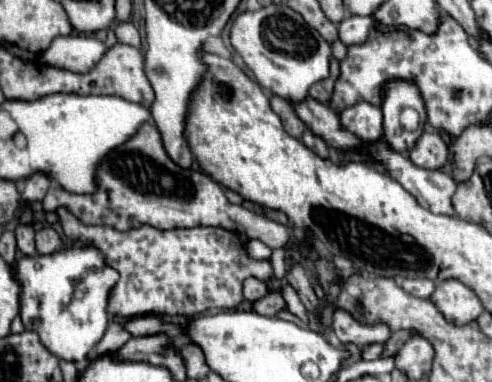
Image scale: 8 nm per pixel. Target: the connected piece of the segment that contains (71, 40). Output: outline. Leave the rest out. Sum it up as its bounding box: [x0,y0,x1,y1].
[41,35,109,73]

